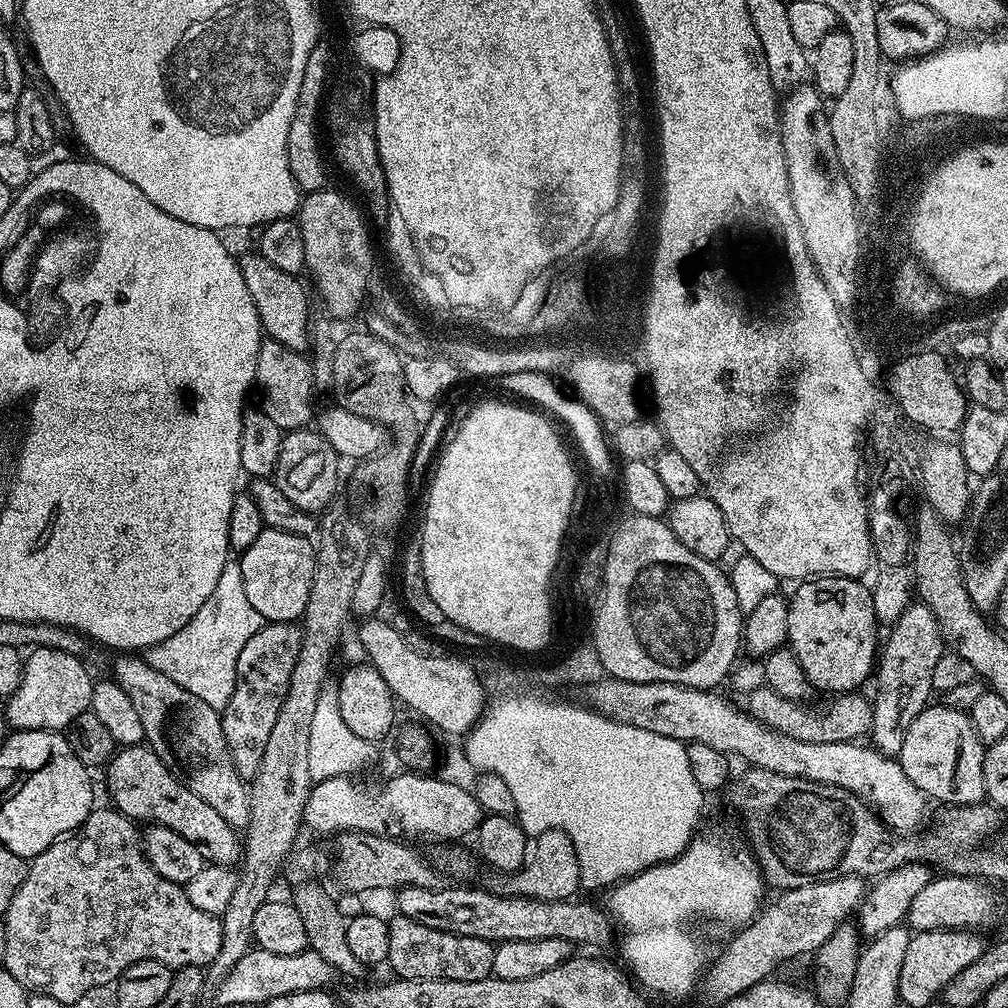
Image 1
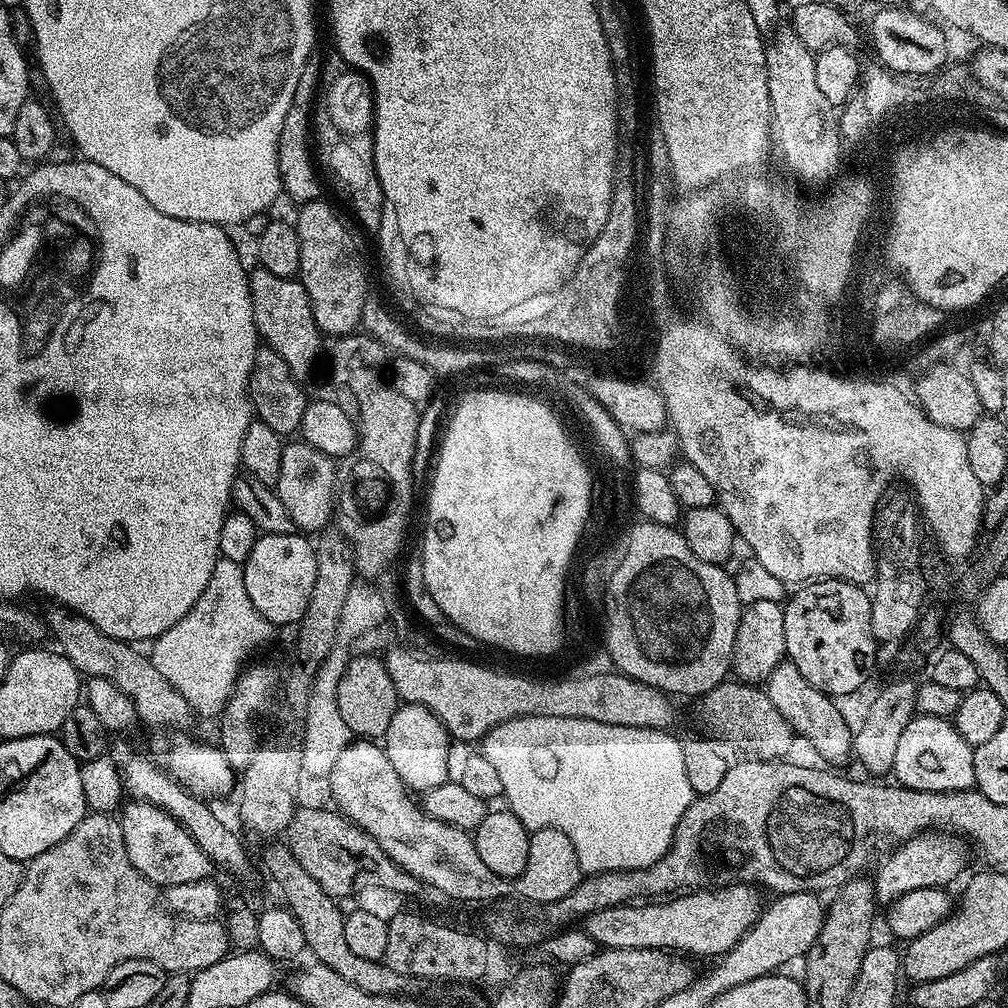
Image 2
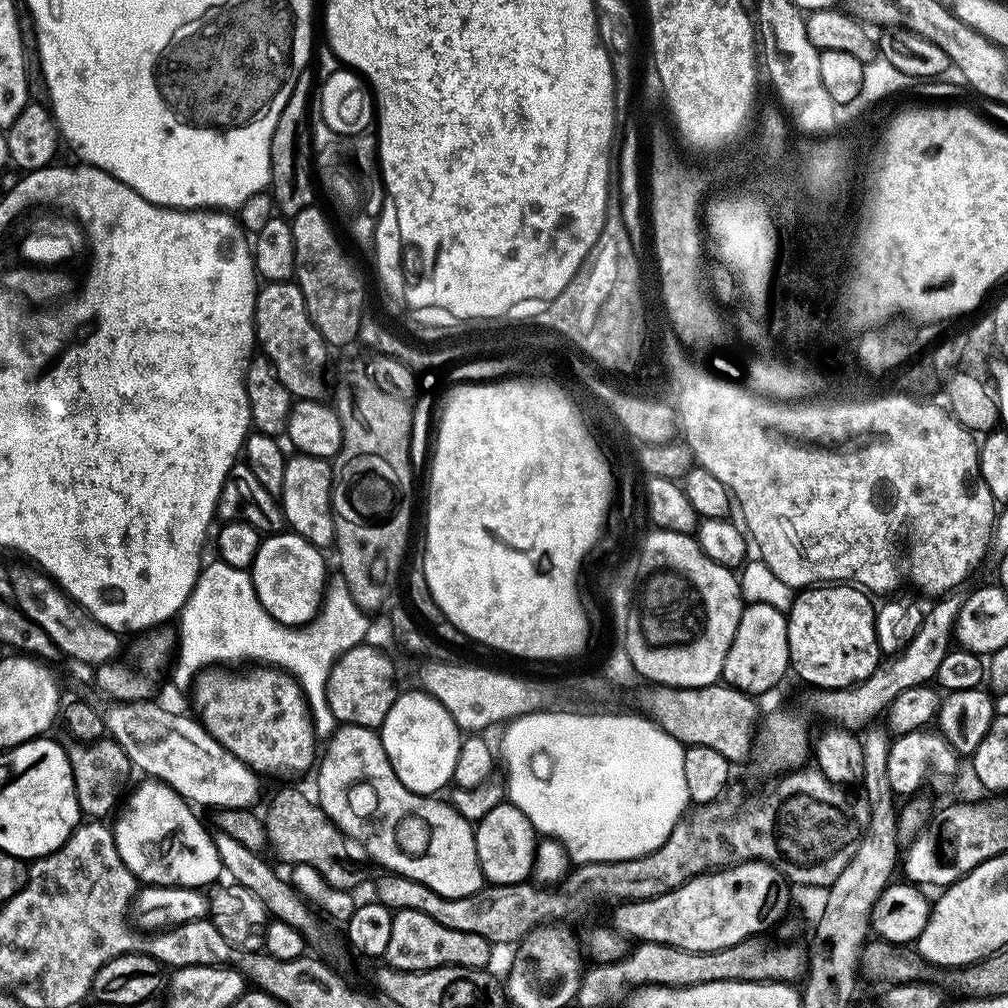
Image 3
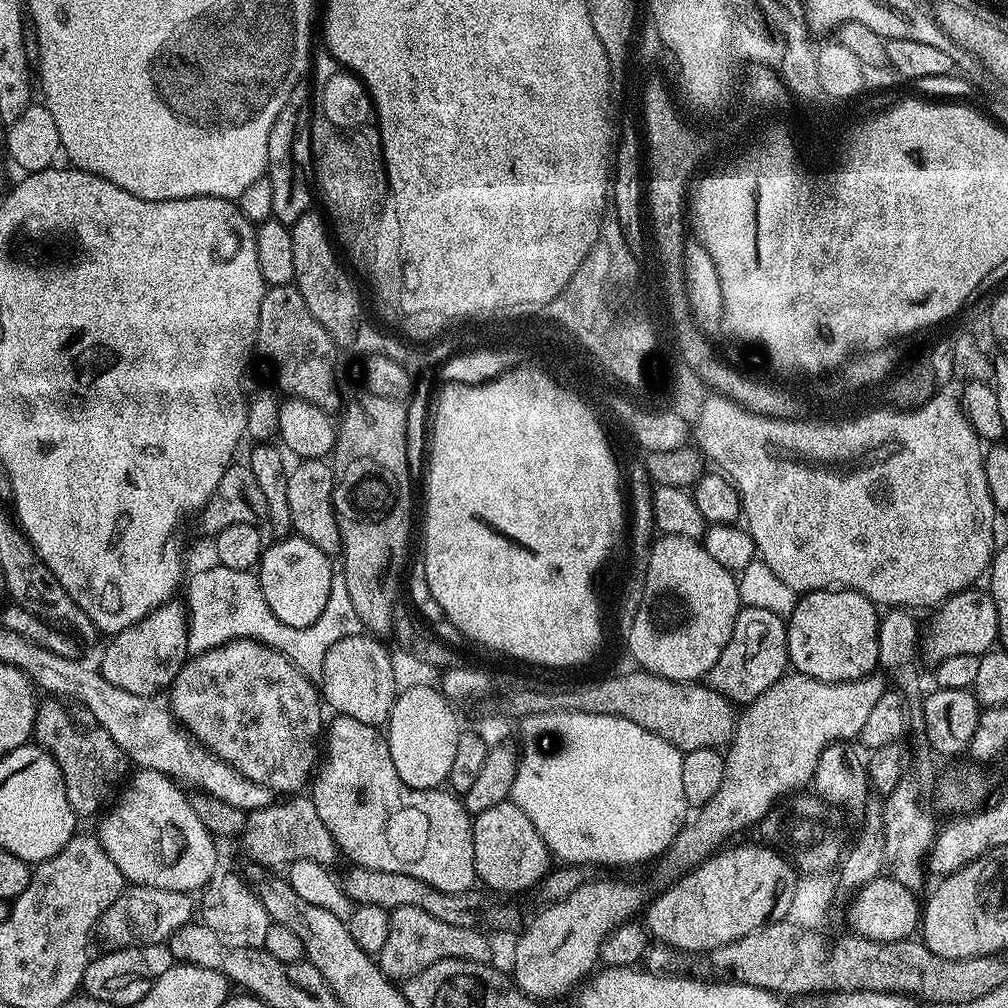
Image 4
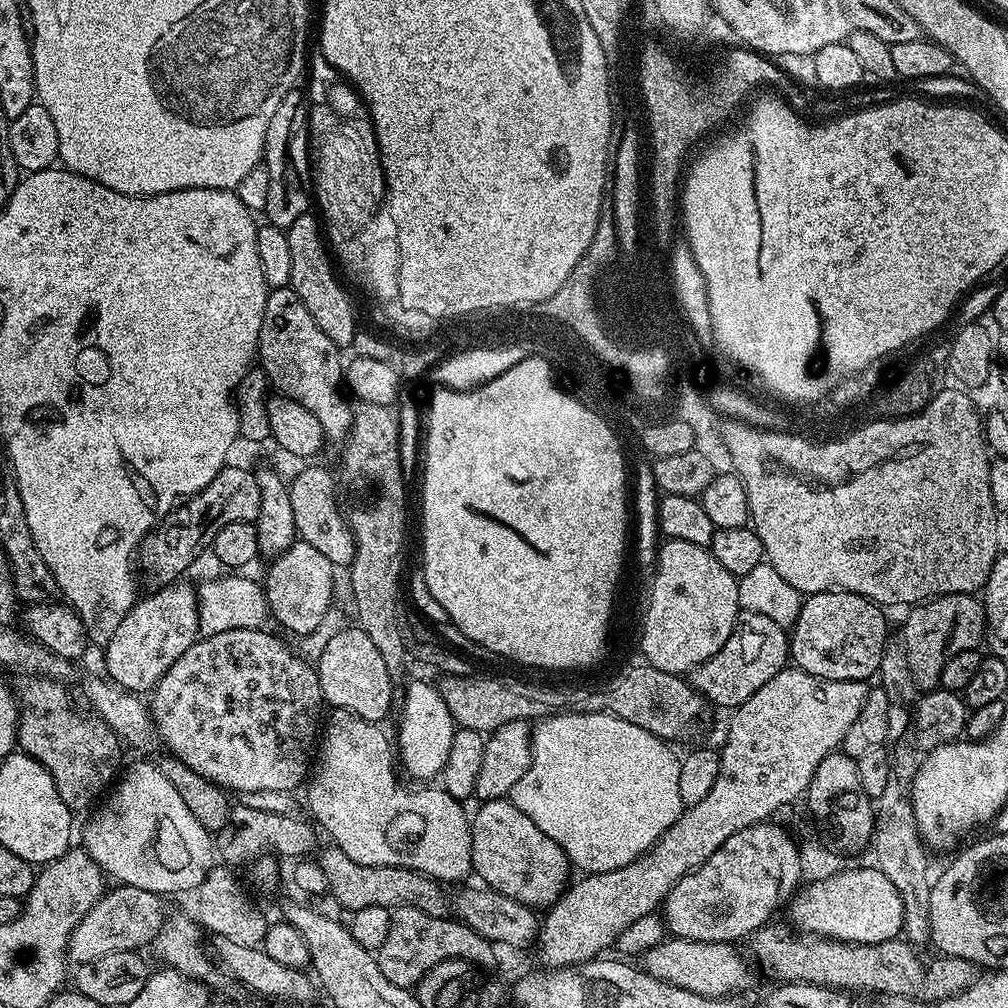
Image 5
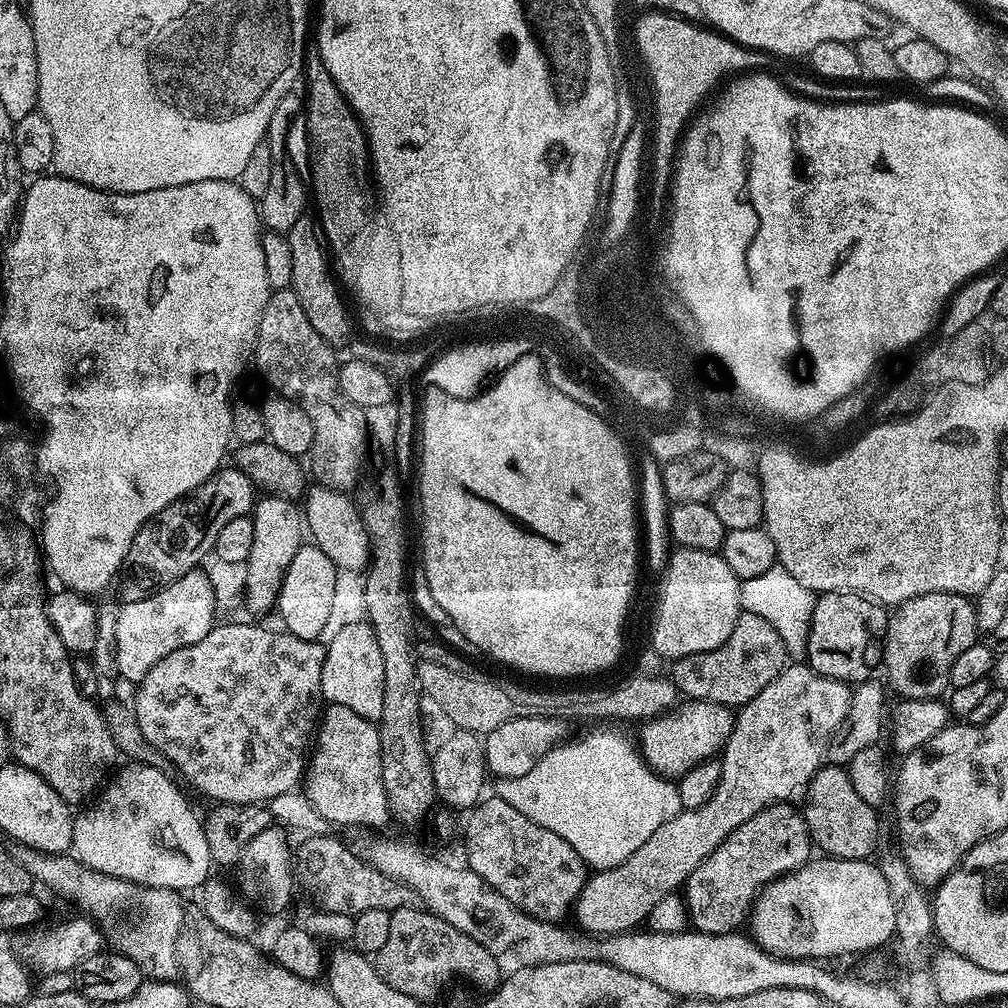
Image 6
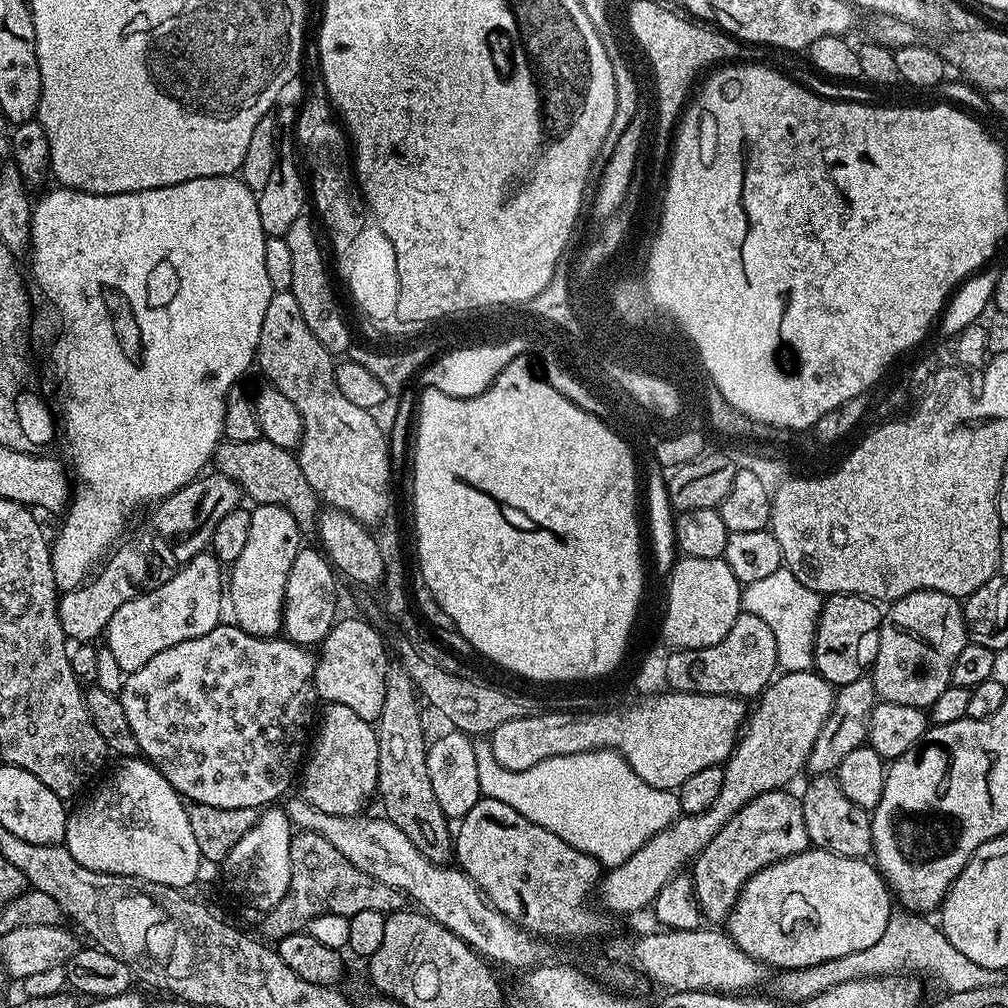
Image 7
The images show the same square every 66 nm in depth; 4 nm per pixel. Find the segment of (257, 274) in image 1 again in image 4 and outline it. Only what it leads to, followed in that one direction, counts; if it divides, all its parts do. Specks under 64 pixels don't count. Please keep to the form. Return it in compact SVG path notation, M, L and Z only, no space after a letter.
M295 283L274 284L265 291L258 314L256 348L276 367L279 391L284 391L285 397L305 400L329 414L341 407L342 396L336 393L337 346L310 314Z

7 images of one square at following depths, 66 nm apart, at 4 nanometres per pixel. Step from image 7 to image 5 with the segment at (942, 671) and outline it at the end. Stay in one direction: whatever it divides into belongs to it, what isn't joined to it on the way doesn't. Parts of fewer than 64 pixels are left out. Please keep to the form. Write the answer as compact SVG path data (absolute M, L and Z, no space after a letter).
M955 592L949 596L938 596L919 606L913 607L912 612L904 620L904 629L900 632L902 651L909 672L913 676L917 689L932 690L940 683L942 666L954 658L954 654L962 654L962 650L973 650L976 643L984 640L984 605L975 595L966 592Z

